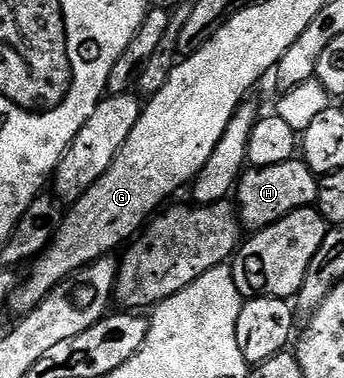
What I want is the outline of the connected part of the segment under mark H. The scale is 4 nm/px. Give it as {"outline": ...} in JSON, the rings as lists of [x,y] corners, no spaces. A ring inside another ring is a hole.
{"outline":[[[301,158],[277,162],[277,166],[248,167],[237,185],[237,211],[244,229],[268,228],[293,210],[312,207],[319,198],[319,182],[320,177]]]}

